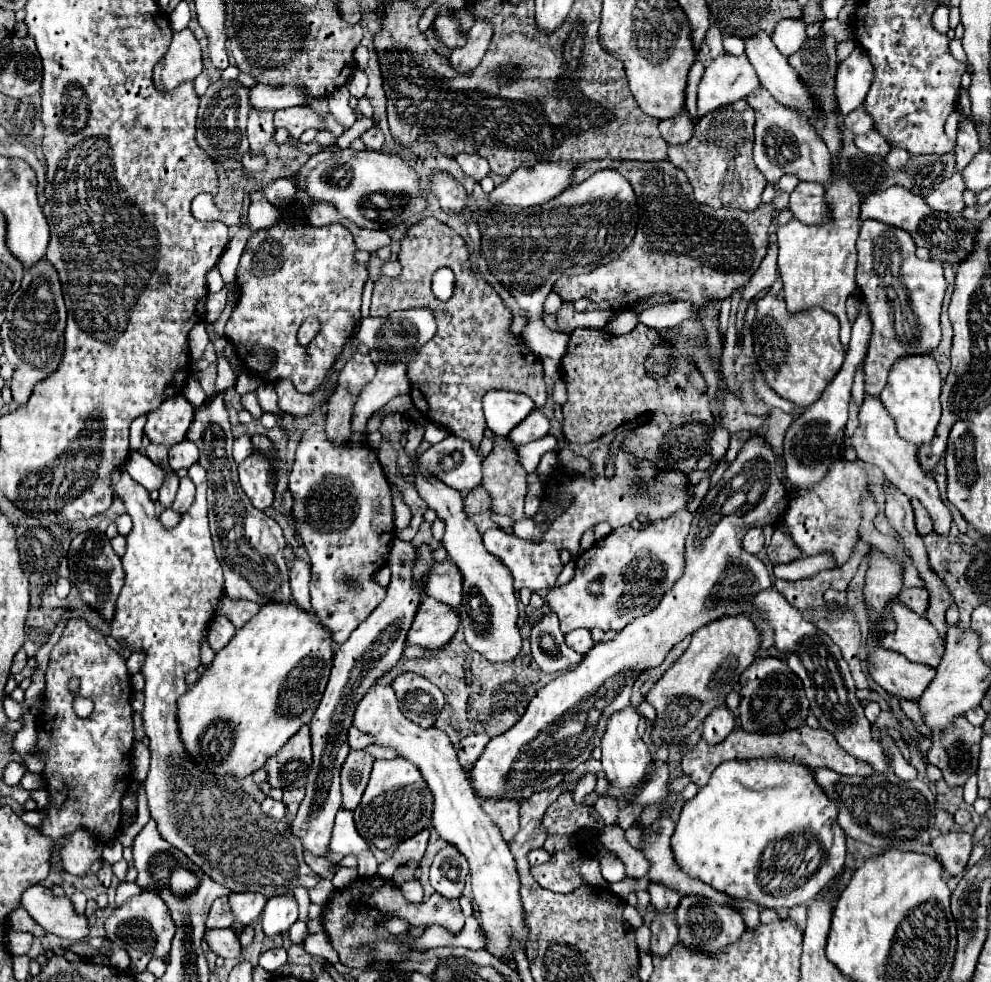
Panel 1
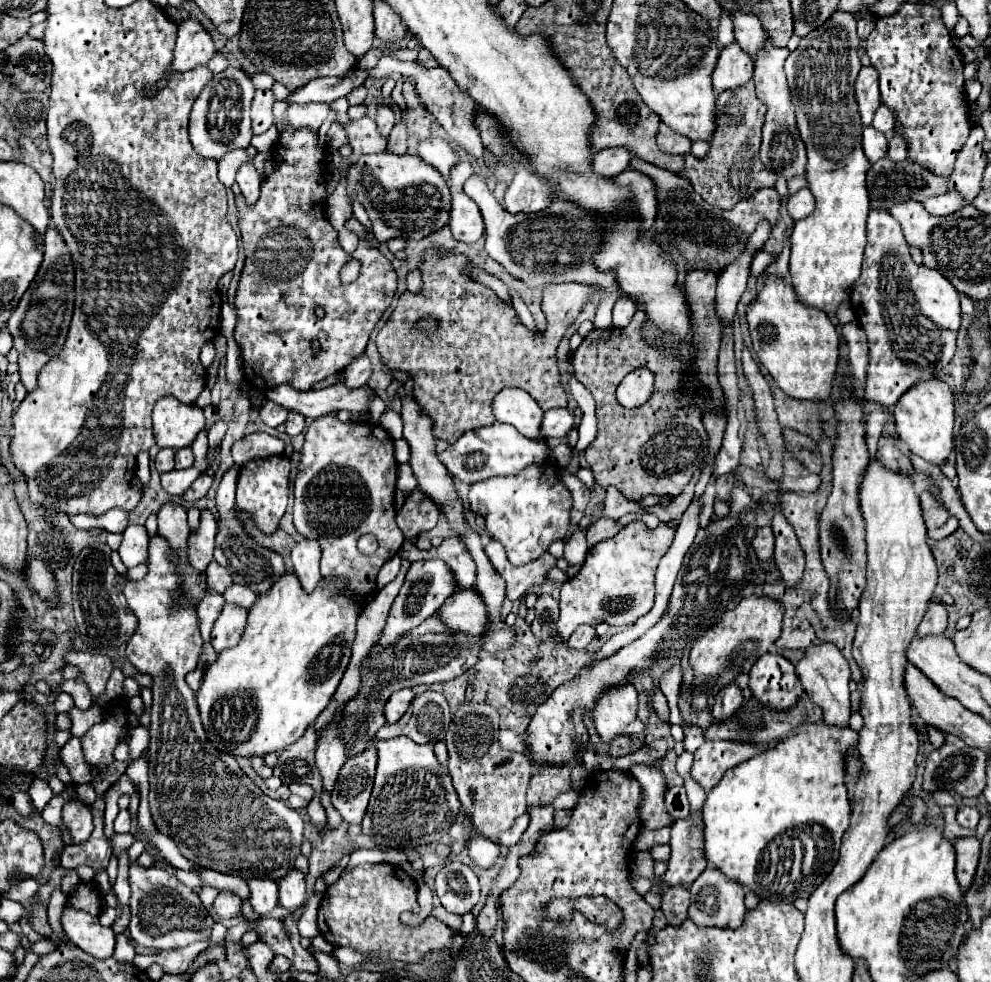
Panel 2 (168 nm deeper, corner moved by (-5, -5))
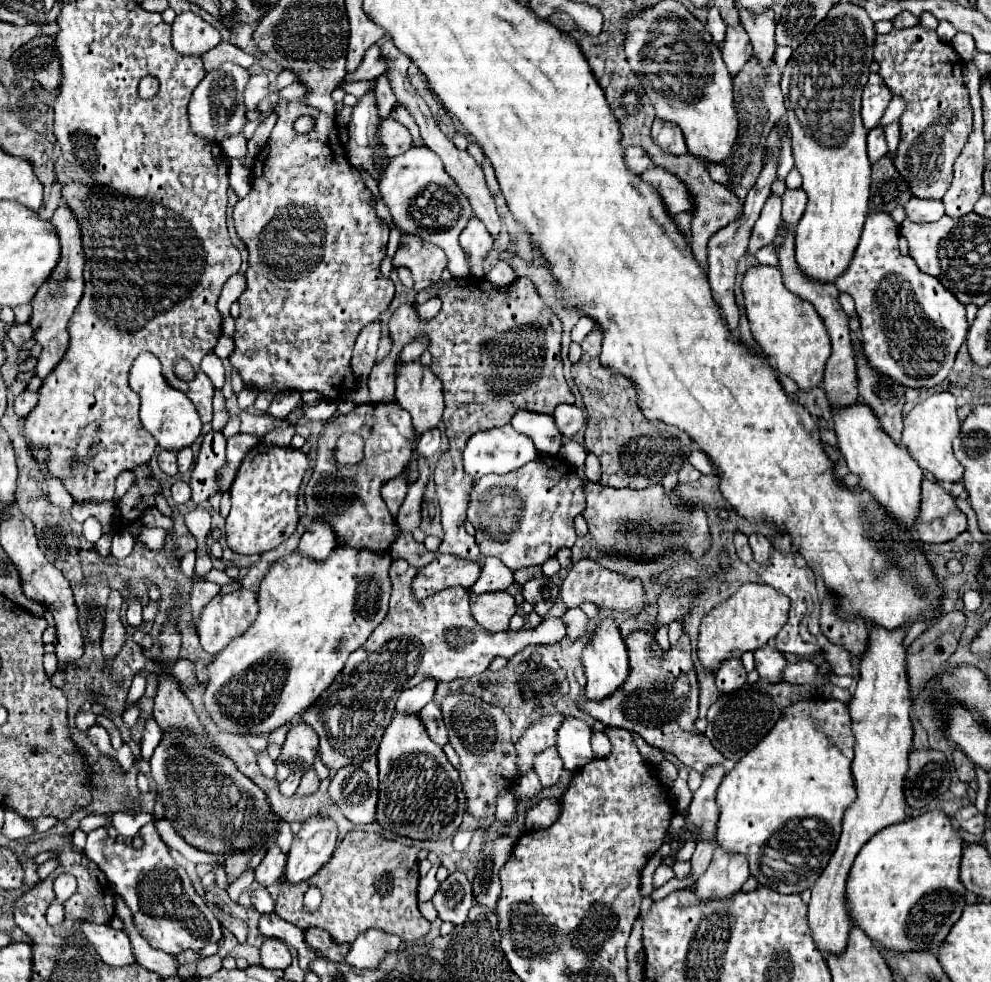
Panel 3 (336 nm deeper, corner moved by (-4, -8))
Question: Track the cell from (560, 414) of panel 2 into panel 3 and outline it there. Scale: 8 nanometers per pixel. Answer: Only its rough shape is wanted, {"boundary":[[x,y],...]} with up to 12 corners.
{"boundary":[[575,405],[557,407],[557,427],[565,437],[585,423],[585,413]]}

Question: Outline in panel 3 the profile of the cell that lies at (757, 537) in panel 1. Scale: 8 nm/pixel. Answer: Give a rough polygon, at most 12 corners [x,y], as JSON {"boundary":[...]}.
{"boundary":[[749,535],[753,559],[767,563],[773,543],[765,535]]}

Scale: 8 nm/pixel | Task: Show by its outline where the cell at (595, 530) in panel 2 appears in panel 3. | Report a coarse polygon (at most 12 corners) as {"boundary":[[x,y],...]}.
{"boundary":[[690,463],[678,472],[680,485],[696,481],[702,474]]}

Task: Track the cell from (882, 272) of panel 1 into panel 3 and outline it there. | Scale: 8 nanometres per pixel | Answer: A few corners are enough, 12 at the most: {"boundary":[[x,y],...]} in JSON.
{"boundary":[[869,213],[835,285],[869,363],[909,389],[949,375],[965,305]]}

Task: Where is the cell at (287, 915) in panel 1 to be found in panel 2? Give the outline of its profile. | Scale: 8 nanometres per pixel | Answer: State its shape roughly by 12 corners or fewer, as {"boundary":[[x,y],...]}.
{"boundary":[[304,874],[280,880],[280,906],[292,914],[306,904]]}

